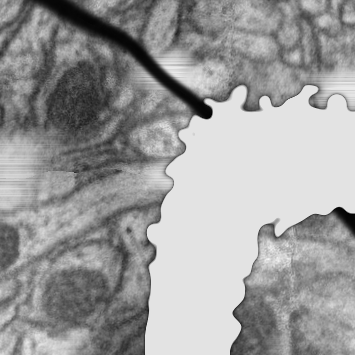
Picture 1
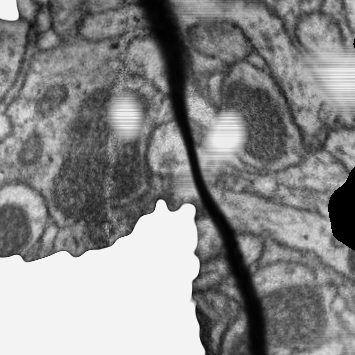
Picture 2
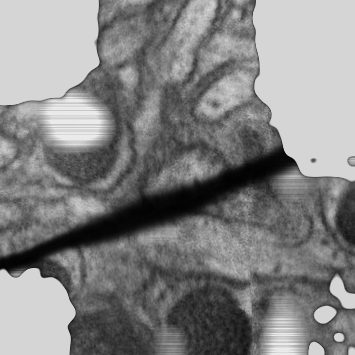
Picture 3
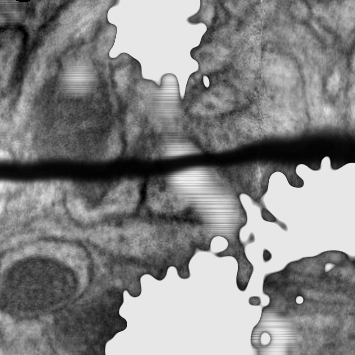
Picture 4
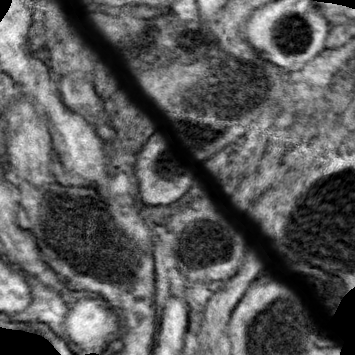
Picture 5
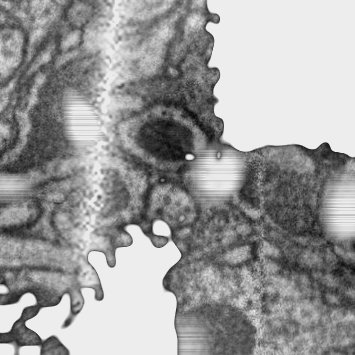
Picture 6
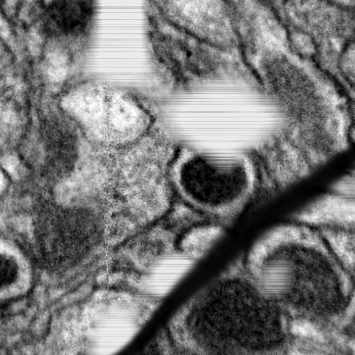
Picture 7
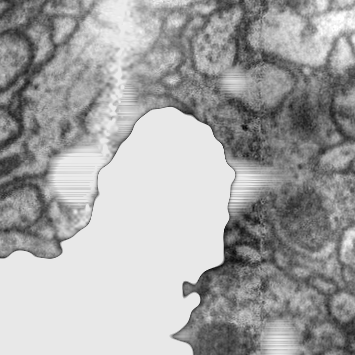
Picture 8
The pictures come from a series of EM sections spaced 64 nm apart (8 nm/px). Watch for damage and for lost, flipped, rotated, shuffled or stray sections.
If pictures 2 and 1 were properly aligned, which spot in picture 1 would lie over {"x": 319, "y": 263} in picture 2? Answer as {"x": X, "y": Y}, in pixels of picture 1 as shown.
{"x": 46, "y": 252}

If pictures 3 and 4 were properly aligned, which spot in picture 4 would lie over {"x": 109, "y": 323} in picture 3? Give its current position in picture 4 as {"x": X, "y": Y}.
{"x": 113, "y": 316}

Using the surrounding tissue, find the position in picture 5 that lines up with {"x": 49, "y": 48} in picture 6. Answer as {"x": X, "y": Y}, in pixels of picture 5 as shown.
{"x": 20, "y": 236}

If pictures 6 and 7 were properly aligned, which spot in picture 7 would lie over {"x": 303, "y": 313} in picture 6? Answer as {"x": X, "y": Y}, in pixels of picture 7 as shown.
{"x": 68, "y": 344}

